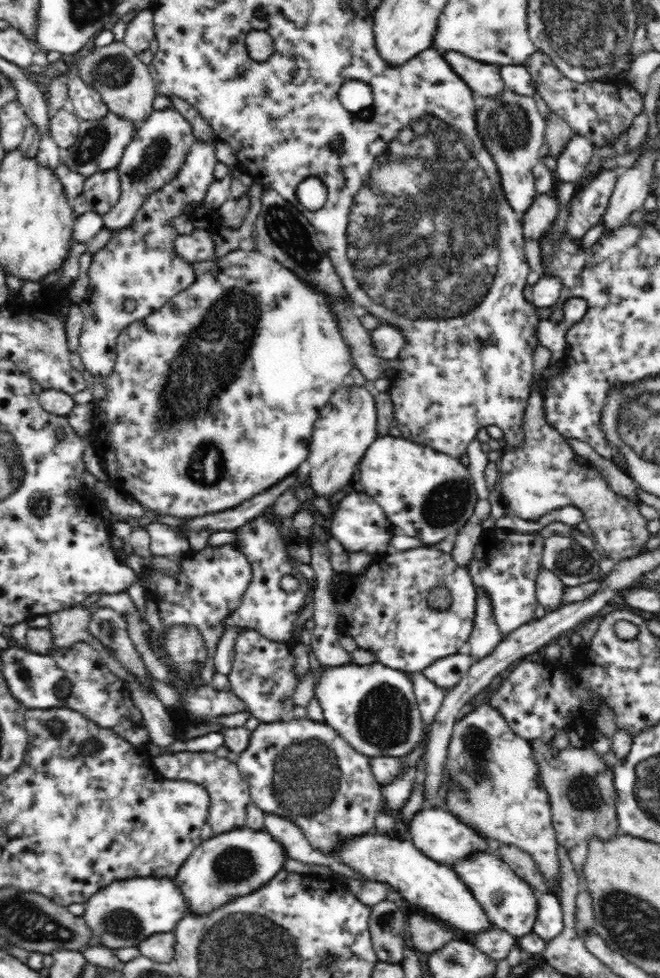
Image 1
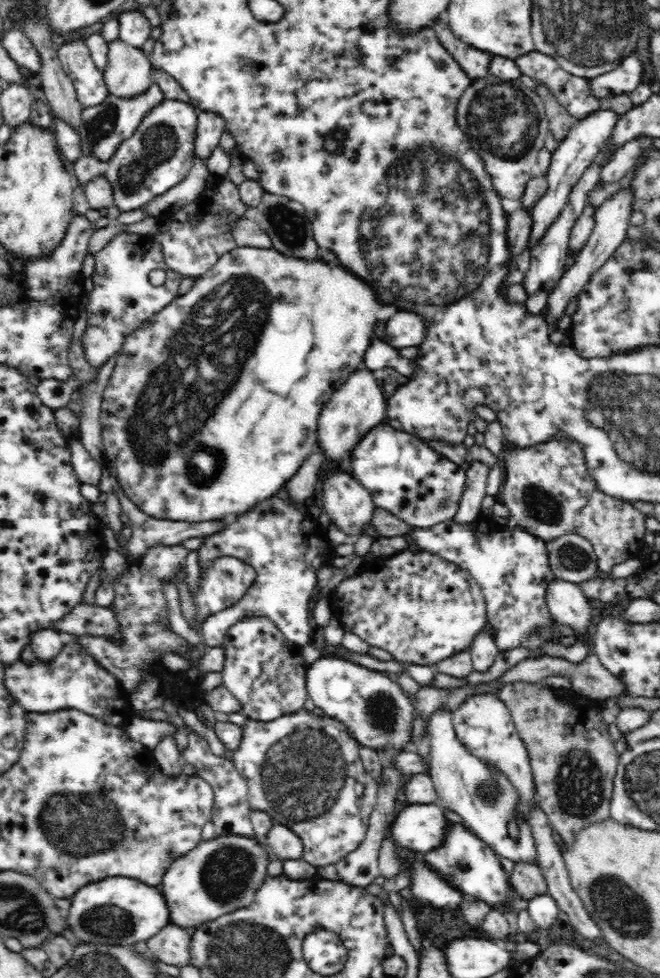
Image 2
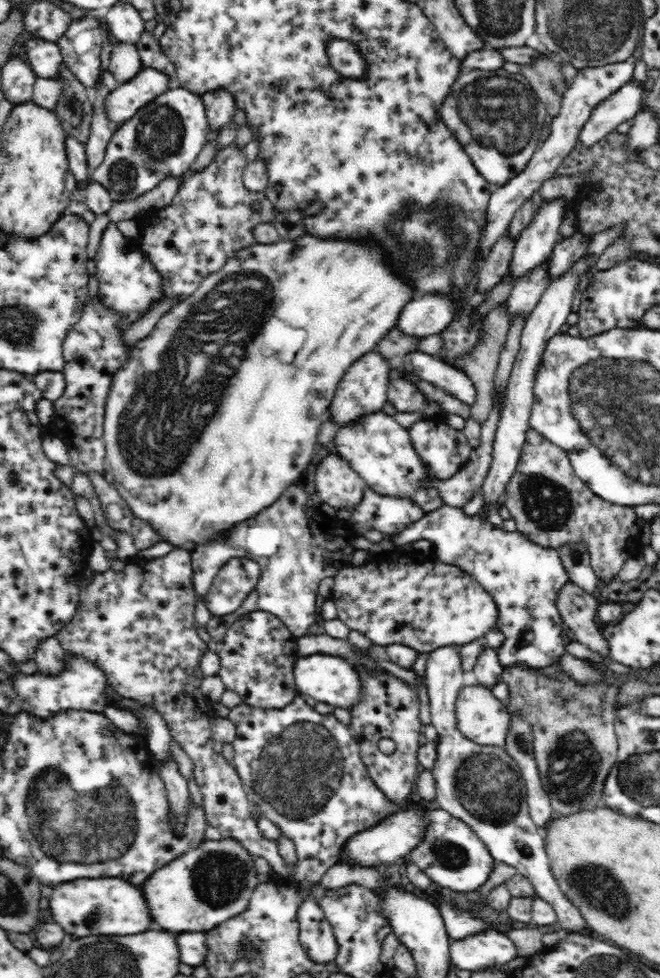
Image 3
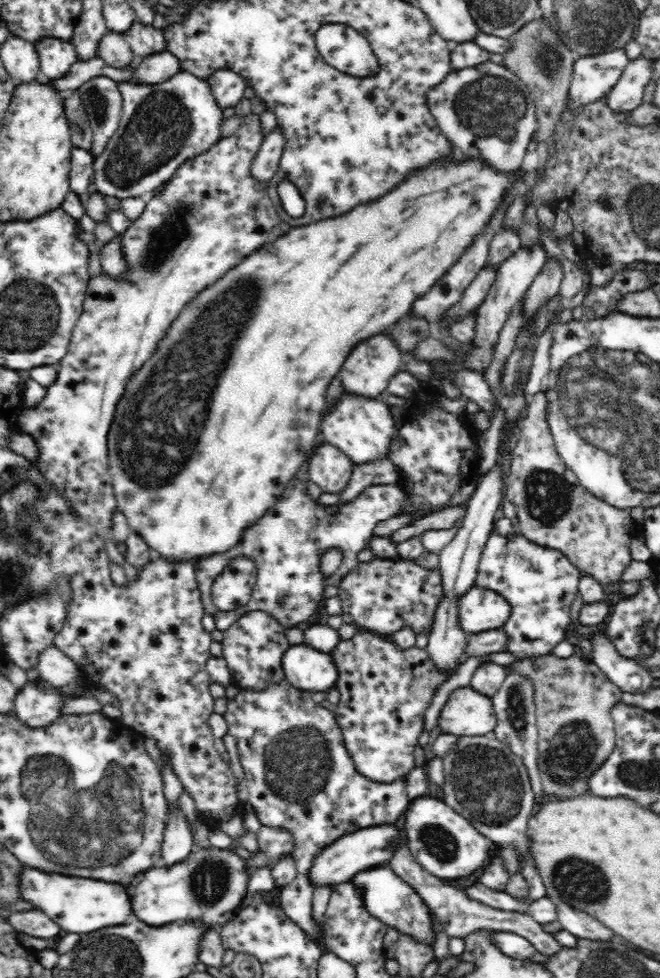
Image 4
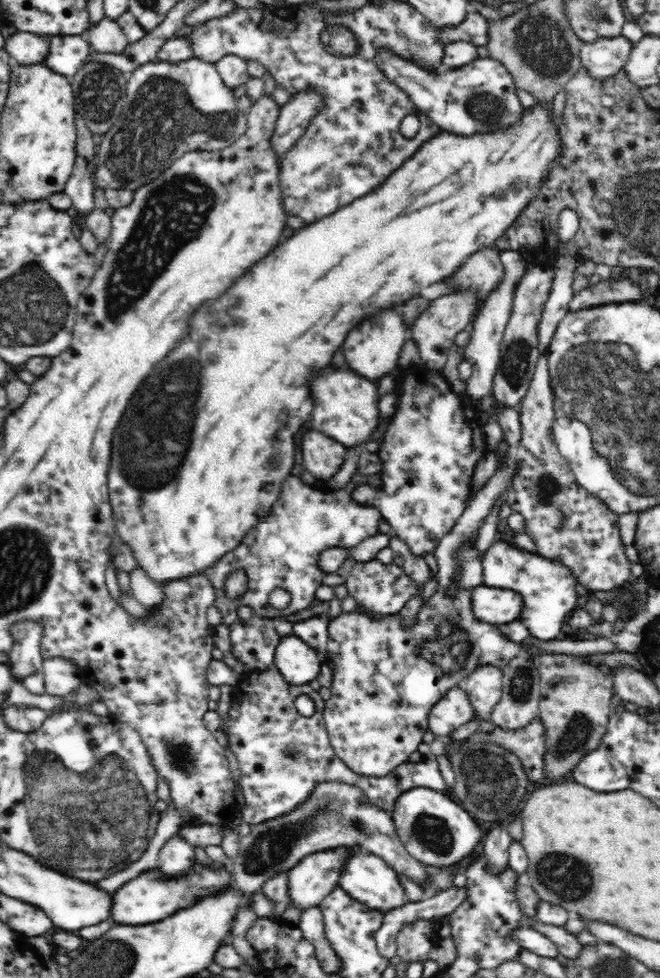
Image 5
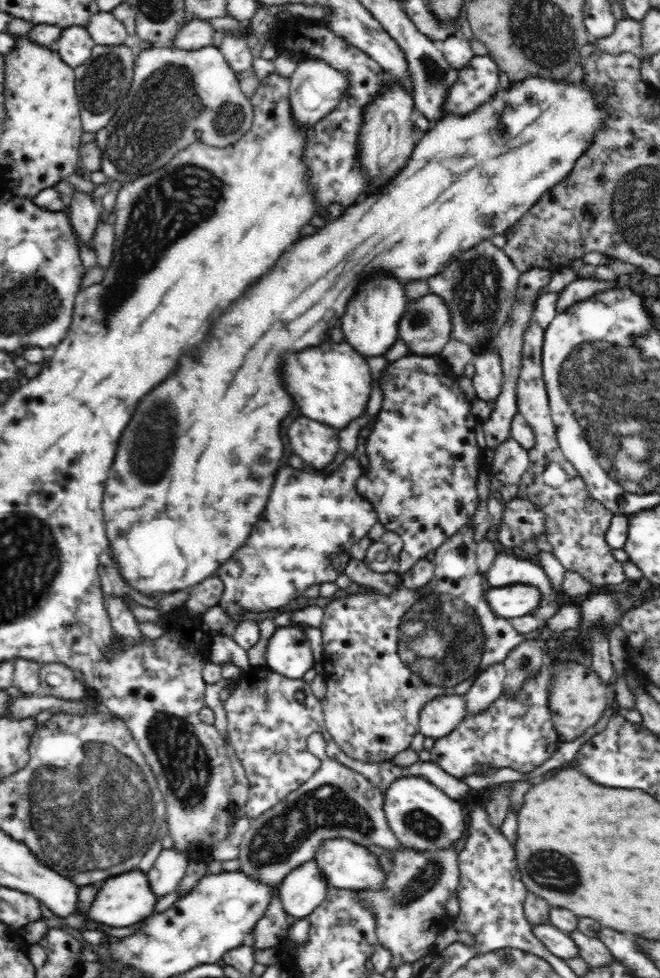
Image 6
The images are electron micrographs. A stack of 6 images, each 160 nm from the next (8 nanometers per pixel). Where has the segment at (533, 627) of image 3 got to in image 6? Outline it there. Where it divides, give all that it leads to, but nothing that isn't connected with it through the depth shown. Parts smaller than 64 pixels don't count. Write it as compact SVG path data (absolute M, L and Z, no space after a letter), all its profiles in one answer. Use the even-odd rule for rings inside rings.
M498 551L492 566L484 573L486 585L506 587L516 584L529 584L539 588L543 595L538 611L541 626L548 624L548 618L562 605L557 600L556 591L548 579L545 570L535 559L518 553Z

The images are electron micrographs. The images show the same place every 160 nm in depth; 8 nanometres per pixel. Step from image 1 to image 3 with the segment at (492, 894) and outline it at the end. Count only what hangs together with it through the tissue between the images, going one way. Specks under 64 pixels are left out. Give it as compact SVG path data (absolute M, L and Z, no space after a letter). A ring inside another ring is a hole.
M441 809L426 811L425 825L425 838L412 850L410 862L426 873L434 885L458 892L477 891L492 873L495 859L476 832L459 818Z

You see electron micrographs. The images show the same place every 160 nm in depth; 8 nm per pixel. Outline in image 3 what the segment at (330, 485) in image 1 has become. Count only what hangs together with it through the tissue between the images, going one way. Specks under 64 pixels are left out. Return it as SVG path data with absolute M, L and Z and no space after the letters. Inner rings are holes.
M370 351L356 360L346 371L346 375L340 380L338 389L328 408L327 416L337 426L344 426L346 422L354 422L366 414L374 414L381 411L387 401L389 382L394 372L388 360L380 355L380 352Z

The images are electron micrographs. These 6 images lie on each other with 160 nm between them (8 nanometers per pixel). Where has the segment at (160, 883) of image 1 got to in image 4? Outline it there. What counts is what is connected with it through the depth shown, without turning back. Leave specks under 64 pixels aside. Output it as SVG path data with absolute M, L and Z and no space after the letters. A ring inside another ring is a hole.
M22 866L17 888L20 889L23 900L28 900L37 906L67 933L78 935L92 933L112 926L121 926L133 918L132 906L128 906L128 891L122 884L44 873L34 867Z

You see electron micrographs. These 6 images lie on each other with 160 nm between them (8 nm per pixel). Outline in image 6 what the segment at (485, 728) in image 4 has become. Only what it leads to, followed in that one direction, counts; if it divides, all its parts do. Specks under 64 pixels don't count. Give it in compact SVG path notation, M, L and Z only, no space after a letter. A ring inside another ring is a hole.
M438 695L420 710L419 730L425 737L434 739L450 734L467 714L464 695Z

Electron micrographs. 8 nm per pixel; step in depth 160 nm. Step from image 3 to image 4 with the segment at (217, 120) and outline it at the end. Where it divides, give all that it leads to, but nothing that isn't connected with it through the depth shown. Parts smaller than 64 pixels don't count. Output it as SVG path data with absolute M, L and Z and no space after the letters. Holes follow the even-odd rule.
M217 70L207 81L211 86L212 94L215 95L215 101L223 109L238 104L247 87L245 80L234 70Z

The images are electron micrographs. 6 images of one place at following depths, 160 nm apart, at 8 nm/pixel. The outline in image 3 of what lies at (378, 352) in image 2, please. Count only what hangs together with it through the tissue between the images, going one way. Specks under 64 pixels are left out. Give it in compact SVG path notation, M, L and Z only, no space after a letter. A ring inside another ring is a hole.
M413 351L405 357L402 369L440 389L446 389L466 404L471 405L476 401L477 391L468 375L460 368L450 367L435 356Z

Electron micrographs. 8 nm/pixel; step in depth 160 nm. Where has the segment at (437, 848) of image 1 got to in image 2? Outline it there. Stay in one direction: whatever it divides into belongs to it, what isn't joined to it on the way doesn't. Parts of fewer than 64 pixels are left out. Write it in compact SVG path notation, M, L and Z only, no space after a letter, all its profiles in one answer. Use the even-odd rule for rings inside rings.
M436 803L404 806L389 828L393 844L414 852L436 850L449 830L443 812Z

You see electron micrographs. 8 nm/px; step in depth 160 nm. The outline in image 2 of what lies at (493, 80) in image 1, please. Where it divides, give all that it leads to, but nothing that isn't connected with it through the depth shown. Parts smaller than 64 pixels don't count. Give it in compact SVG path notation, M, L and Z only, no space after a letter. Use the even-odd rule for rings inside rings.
M441 16L434 22L432 28L440 39L440 44L456 59L462 70L471 78L482 78L488 74L492 55L482 52L473 46L458 40L450 30L446 18Z

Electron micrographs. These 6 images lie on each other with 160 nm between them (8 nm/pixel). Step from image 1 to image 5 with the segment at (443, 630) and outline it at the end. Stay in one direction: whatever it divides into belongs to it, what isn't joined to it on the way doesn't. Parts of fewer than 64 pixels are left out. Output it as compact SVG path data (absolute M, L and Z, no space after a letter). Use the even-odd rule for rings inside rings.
M378 559L368 562L354 563L347 581L344 584L350 595L362 610L368 614L399 614L404 606L418 594L416 581L406 574L403 567L392 564L382 564ZM483 584L471 590L475 617L502 625L522 617L524 599L515 590L494 588Z

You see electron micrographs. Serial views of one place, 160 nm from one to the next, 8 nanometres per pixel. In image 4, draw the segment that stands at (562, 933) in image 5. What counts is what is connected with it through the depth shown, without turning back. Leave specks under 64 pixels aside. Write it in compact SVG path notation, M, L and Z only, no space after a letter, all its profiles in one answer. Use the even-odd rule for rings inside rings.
M400 841L394 846L393 858L386 865L420 895L420 898L429 906L429 910L436 914L438 922L444 927L444 933L450 938L464 939L470 934L486 929L494 933L510 932L522 936L526 938L526 941L531 942L540 954L548 956L563 948L559 940L556 940L555 934L544 932L542 925L536 922L528 912L498 910L468 897L464 891L449 885L444 879L424 871L424 868L412 856L409 848L401 845Z

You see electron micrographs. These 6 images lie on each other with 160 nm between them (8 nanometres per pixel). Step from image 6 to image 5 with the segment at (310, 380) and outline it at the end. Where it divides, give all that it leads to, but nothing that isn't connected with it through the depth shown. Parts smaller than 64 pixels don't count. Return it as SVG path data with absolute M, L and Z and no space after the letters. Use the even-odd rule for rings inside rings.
M330 364L318 373L311 381L312 412L309 419L312 419L312 428L328 435L348 449L368 442L368 438L380 425L378 402L381 395L377 390L377 384L364 379L364 376L356 375L351 367L338 370L332 368Z

